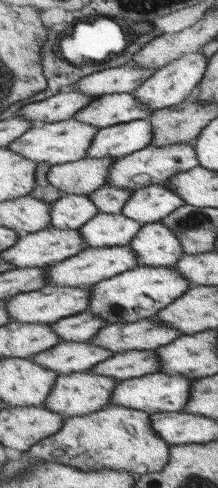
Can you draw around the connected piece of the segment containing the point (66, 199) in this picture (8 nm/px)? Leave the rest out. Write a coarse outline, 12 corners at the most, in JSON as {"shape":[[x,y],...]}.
{"shape":[[90,196],[53,202],[51,226],[82,229],[98,213]]}

